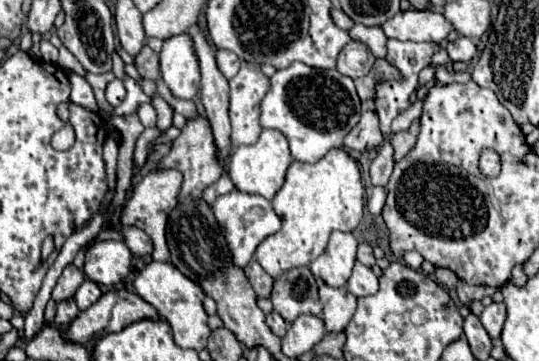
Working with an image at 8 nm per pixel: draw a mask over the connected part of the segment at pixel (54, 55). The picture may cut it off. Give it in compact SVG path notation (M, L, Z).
M48 39L40 41L40 53L42 53L42 59L46 63L56 63L58 61L58 49Z

